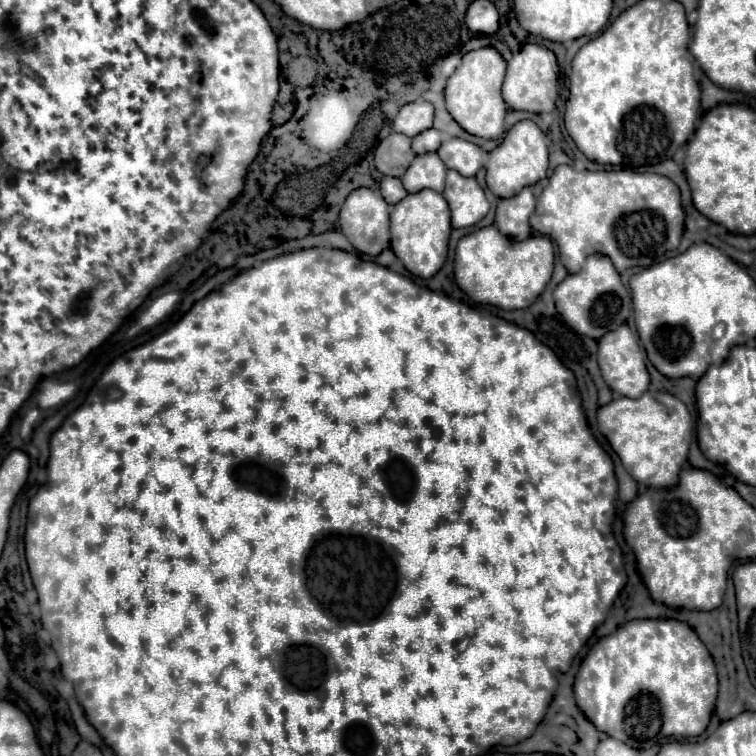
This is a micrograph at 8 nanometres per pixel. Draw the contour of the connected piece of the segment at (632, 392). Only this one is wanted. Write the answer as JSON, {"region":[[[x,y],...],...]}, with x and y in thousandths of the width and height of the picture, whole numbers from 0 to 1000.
{"region":[[[820,430],[817,435],[802,440],[802,446],[791,448],[791,483],[799,504],[817,522],[847,525],[860,509],[860,496],[854,491],[854,467],[831,430]]]}

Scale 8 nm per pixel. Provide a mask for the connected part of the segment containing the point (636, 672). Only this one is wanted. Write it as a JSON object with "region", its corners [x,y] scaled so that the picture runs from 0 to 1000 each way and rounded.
{"region":[[[836,819],[820,827],[778,861],[759,901],[762,930],[786,962],[839,991],[857,991],[878,975],[923,975],[937,962],[947,919],[950,896],[942,866],[921,835],[897,819]]]}

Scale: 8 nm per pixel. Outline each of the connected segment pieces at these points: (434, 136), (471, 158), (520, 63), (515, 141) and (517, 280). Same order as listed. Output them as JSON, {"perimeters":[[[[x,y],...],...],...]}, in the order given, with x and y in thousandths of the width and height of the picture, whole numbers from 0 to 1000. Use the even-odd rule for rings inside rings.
{"perimeters":[[[[563,171],[558,176],[553,176],[553,181],[545,184],[545,197],[548,202],[566,202],[566,200],[577,200],[579,192],[585,189],[585,176],[579,171]]],[[[606,181],[590,184],[579,197],[579,208],[585,208],[587,218],[603,224],[614,234],[627,234],[632,229],[638,221],[638,205],[640,200],[630,189]]],[[[693,60],[675,81],[672,81],[672,94],[669,104],[664,112],[664,128],[677,144],[688,147],[704,147],[704,149],[717,149],[717,147],[730,147],[738,131],[738,83],[735,73],[714,60]]],[[[685,160],[677,165],[667,181],[667,187],[648,200],[648,210],[643,218],[643,242],[646,250],[659,261],[677,261],[690,247],[706,245],[709,239],[720,237],[725,229],[725,194],[722,194],[722,179],[714,173],[714,168],[701,160]]],[[[653,298],[638,300],[606,319],[601,340],[601,369],[606,380],[630,401],[664,409],[696,409],[720,385],[733,356],[733,324],[722,311],[675,319]]]]}

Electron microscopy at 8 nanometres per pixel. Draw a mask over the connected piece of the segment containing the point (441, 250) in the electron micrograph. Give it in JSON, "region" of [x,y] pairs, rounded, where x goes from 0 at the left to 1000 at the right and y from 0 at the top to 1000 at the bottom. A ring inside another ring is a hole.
{"region":[[[558,250],[553,255],[540,255],[516,282],[516,308],[519,332],[532,345],[532,351],[558,369],[569,369],[590,345],[593,313],[595,313],[595,276],[585,255],[571,250]]]}

